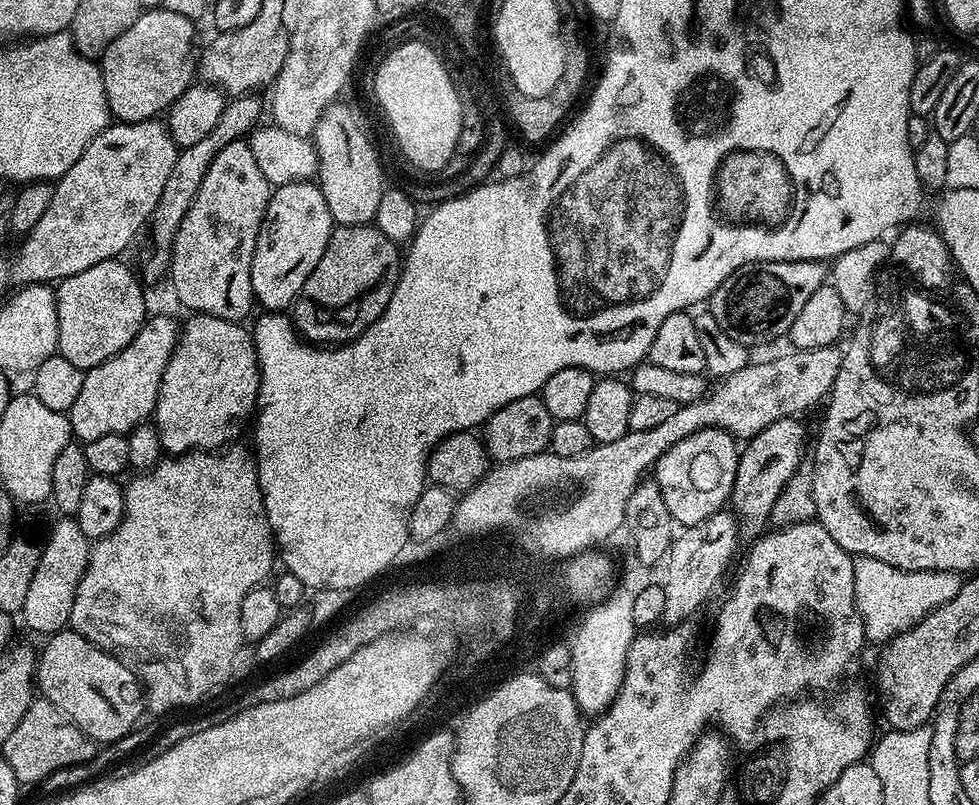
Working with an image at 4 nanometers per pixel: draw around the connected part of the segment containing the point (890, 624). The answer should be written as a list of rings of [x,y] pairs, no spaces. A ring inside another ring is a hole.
[[[858,556],[854,559],[854,598],[858,606],[858,614],[864,620],[864,634],[869,641],[893,640],[898,634],[910,630],[922,618],[926,618],[938,606],[950,602],[954,594],[958,594],[961,577],[955,572],[911,572],[898,570],[886,562],[878,562],[878,558]]]

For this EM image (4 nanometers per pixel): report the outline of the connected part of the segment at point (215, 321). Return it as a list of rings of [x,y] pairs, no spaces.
[[[189,315],[189,320],[180,328],[176,349],[162,374],[158,390],[158,402],[154,423],[158,438],[165,453],[175,458],[185,452],[197,450],[220,450],[231,445],[240,436],[244,427],[249,427],[256,411],[256,399],[260,393],[260,366],[256,362],[256,344],[252,333],[243,323],[223,320],[217,316]]]

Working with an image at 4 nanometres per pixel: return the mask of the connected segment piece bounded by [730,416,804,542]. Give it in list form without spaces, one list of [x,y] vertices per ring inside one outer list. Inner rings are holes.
[[[791,416],[782,418],[763,428],[757,436],[751,437],[745,443],[748,444],[745,448],[743,445],[730,497],[731,511],[738,517],[738,536],[741,541],[755,541],[765,531],[778,494],[801,467],[800,459],[804,456],[804,428],[800,422]]]

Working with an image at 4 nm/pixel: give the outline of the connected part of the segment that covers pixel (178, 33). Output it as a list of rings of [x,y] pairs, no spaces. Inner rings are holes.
[[[161,6],[141,11],[134,26],[110,42],[103,56],[99,57],[98,67],[104,80],[108,111],[117,121],[137,124],[159,117],[187,88],[192,87],[198,72],[194,52],[192,56],[196,28],[190,18],[182,18],[182,14],[174,14]]]

